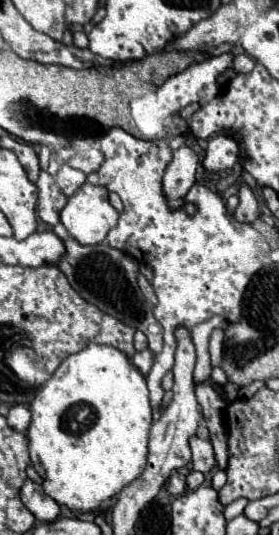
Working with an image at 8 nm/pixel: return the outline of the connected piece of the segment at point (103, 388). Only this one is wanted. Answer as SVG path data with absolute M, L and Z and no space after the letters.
M89 343L83 351L67 357L53 377L37 391L31 403L31 425L27 429L29 455L43 477L45 493L59 505L85 513L111 501L125 485L135 481L147 463L147 441L151 429L151 405L145 377L115 347Z

